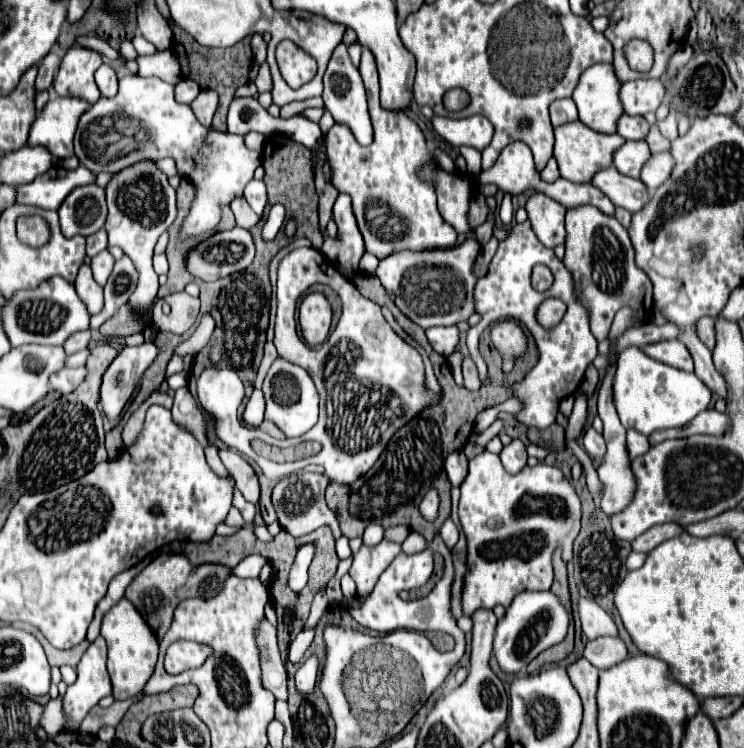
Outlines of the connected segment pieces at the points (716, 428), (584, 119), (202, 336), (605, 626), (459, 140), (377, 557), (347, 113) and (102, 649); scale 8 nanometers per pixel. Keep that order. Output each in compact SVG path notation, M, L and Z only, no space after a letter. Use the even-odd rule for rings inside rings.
M708 408L700 412L692 422L686 424L686 428L670 428L670 430L656 430L648 436L650 444L658 444L668 438L688 438L692 434L724 434L728 428L728 416L722 412L716 412L714 408Z
M594 64L586 68L572 94L580 122L602 134L616 132L616 118L624 112L620 110L618 90L620 80L614 76L612 64Z
M204 314L198 328L194 330L194 334L188 340L180 342L174 348L174 354L176 356L196 356L210 342L212 332L214 332L214 318L210 314Z
M586 598L578 600L578 616L582 622L582 632L592 640L600 636L618 636L616 624L606 614L604 608L600 608L596 602L590 602Z
M434 116L432 128L450 144L454 146L472 146L482 152L490 138L492 138L492 124L484 116L470 116L470 118L444 118Z
M382 540L376 546L362 546L352 556L352 566L348 574L354 578L360 594L370 594L380 574L386 570L386 566L400 554L400 544Z
M344 44L336 46L332 60L328 64L328 70L324 74L324 92L322 92L322 100L326 110L332 114L332 118L336 120L336 124L344 124L352 130L356 142L360 146L368 146L372 142L372 124L370 124L370 116L368 116L368 106L366 106L366 90L360 78L358 68L350 62L348 50Z
M96 638L86 654L82 656L78 668L78 678L72 686L68 686L62 696L62 708L68 716L68 730L78 730L80 722L88 714L88 710L98 704L100 698L112 694L112 684L106 670L106 642L104 638Z

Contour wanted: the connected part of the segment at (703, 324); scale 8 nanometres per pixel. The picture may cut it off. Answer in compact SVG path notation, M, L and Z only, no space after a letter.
M702 318L700 324L698 324L698 334L700 334L700 340L702 340L710 350L714 350L714 346L716 346L714 318Z

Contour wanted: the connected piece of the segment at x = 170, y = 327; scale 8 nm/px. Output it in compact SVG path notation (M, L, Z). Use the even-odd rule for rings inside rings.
M184 292L170 294L170 296L164 296L164 298L156 300L152 324L158 330L166 330L166 332L172 332L172 334L184 334L196 322L198 310L200 310L200 300L198 298L188 296ZM162 304L170 306L170 314L162 312Z

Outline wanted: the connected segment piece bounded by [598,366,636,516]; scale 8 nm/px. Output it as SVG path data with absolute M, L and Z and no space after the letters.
M614 366L606 372L604 376L604 382L598 390L598 414L604 422L604 438L606 438L606 456L604 456L604 462L602 466L598 468L598 476L600 480L604 482L604 494L602 494L602 504L600 508L612 516L620 510L624 510L624 506L628 506L628 502L632 500L632 490L636 488L636 482L632 478L632 470L630 470L630 458L628 458L628 448L626 448L626 430L624 426L620 424L618 420L618 414L616 414L616 408L612 406L612 374L614 374Z

